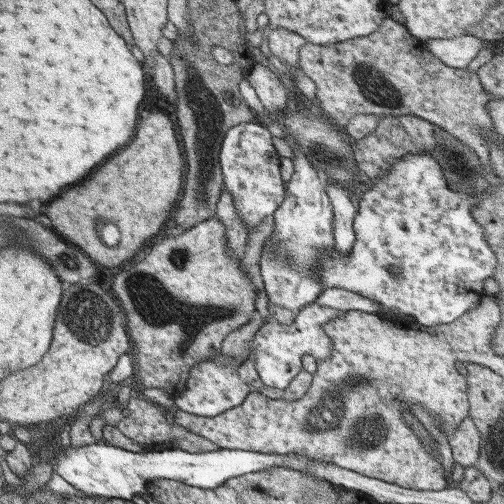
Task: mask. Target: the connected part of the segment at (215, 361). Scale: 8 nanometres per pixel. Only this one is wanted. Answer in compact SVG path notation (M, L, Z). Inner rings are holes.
M221 353L204 363L196 364L191 370L186 389L176 395L176 406L185 412L206 417L219 416L231 408L241 406L255 388L241 379L239 366L241 363L237 360Z

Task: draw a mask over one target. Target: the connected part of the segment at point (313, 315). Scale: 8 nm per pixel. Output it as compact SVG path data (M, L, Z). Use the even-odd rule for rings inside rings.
M315 301L297 312L296 320L290 324L283 324L272 318L265 321L249 342L249 352L253 350L255 368L262 382L271 388L286 390L292 384L293 379L305 369L305 356L313 356L317 360L331 358L334 342L323 326L337 317L342 317L345 313L345 310L329 308Z

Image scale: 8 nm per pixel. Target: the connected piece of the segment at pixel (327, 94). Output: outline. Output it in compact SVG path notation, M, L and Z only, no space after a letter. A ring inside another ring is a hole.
M388 17L371 35L335 44L317 45L308 42L300 50L299 68L316 84L318 89L316 103L319 108L341 128L349 124L349 119L359 114L379 117L412 115L421 118L442 128L478 156L486 172L484 179L490 184L488 190L495 189L501 183L502 180L492 170L487 144L486 132L492 128L488 103L493 96L485 93L485 88L478 81L475 73L469 73L466 68L458 69L444 65L432 55L430 46L409 33L403 24Z

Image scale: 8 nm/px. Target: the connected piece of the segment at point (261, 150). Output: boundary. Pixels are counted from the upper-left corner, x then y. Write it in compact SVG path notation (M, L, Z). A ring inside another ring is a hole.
M262 121L241 123L229 130L221 146L221 166L224 168L226 190L234 196L237 213L248 228L259 226L267 216L273 217L286 201L282 160L273 146L273 137Z

